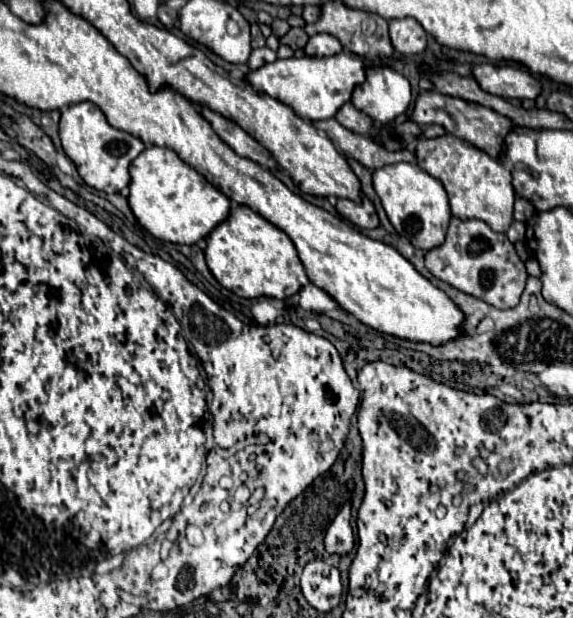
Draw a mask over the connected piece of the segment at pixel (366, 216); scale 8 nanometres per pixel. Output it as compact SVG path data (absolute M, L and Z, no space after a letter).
M361 194L361 202L341 198L341 200L337 200L335 208L337 208L341 218L349 220L351 224L355 224L359 228L377 228L379 226L377 210L375 210L373 202L365 194Z

